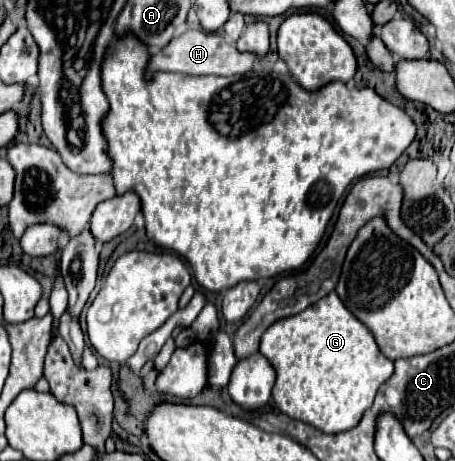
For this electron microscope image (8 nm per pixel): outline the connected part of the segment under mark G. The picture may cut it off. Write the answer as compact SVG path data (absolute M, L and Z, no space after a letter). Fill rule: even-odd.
M335 292L301 314L267 328L259 352L269 358L277 372L273 400L281 412L327 434L339 434L359 424L379 386L393 374L393 360L381 354L375 336L343 306Z

